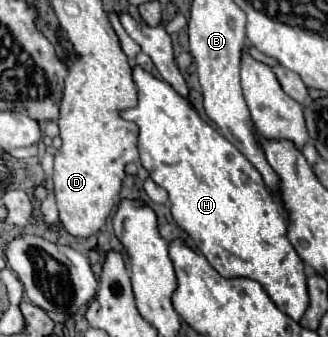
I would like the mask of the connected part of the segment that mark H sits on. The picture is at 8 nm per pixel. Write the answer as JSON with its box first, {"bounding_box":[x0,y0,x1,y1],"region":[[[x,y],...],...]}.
{"bounding_box":[119,66,307,320],"region":[[[131,66],[131,70],[137,86],[137,106],[121,110],[119,116],[139,126],[137,148],[141,154],[141,164],[151,174],[155,184],[167,190],[175,222],[191,236],[195,246],[221,276],[245,276],[257,280],[281,312],[293,320],[299,320],[299,316],[303,316],[307,310],[307,278],[303,274],[303,260],[297,256],[287,238],[287,218],[279,200],[271,196],[257,168],[209,122],[205,122],[191,102],[177,94],[171,84],[143,70],[141,66]]]}

